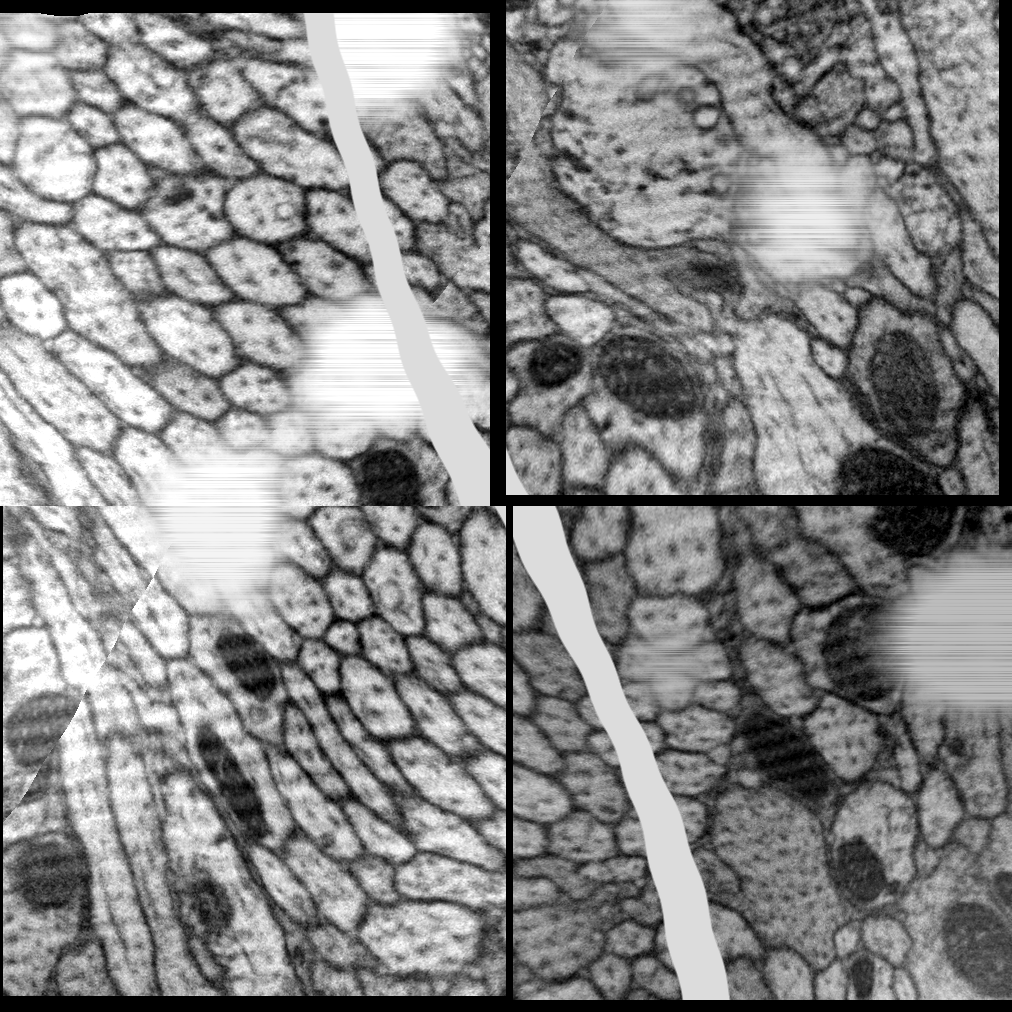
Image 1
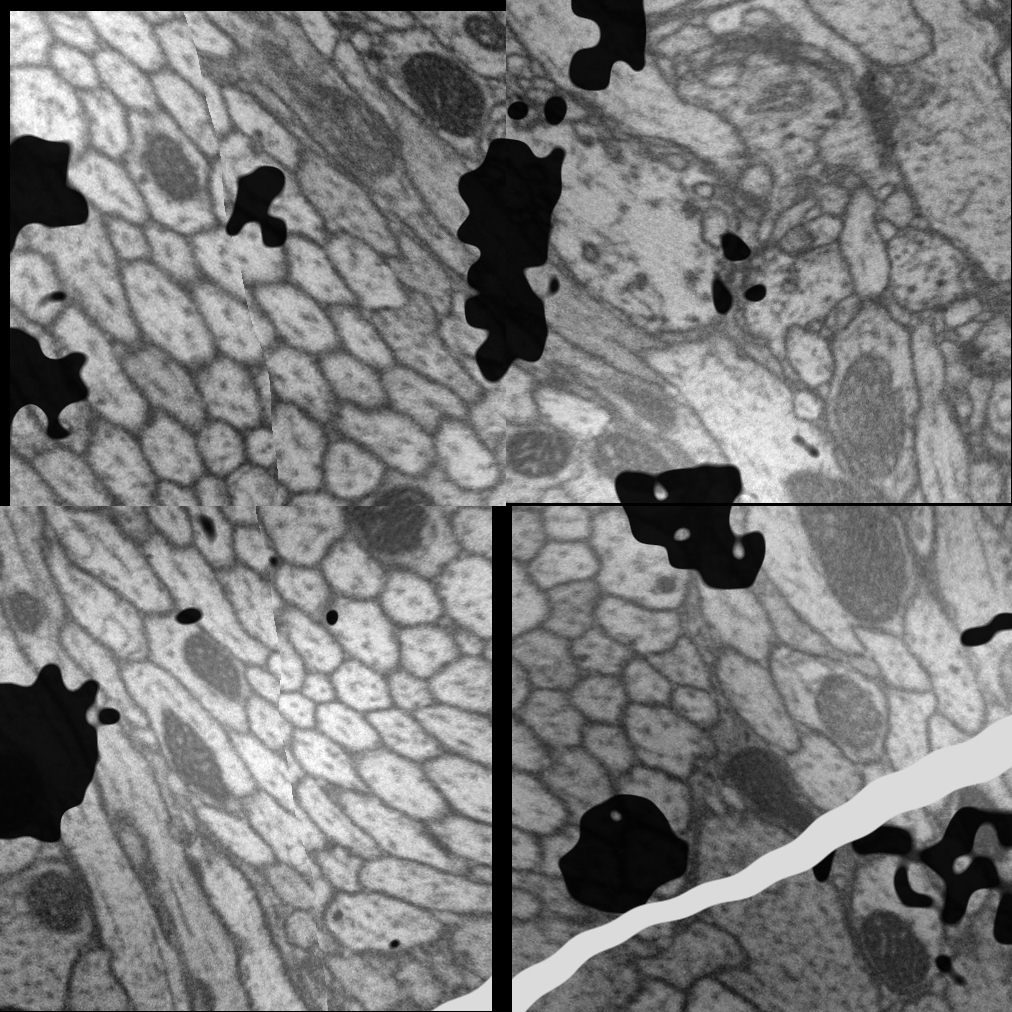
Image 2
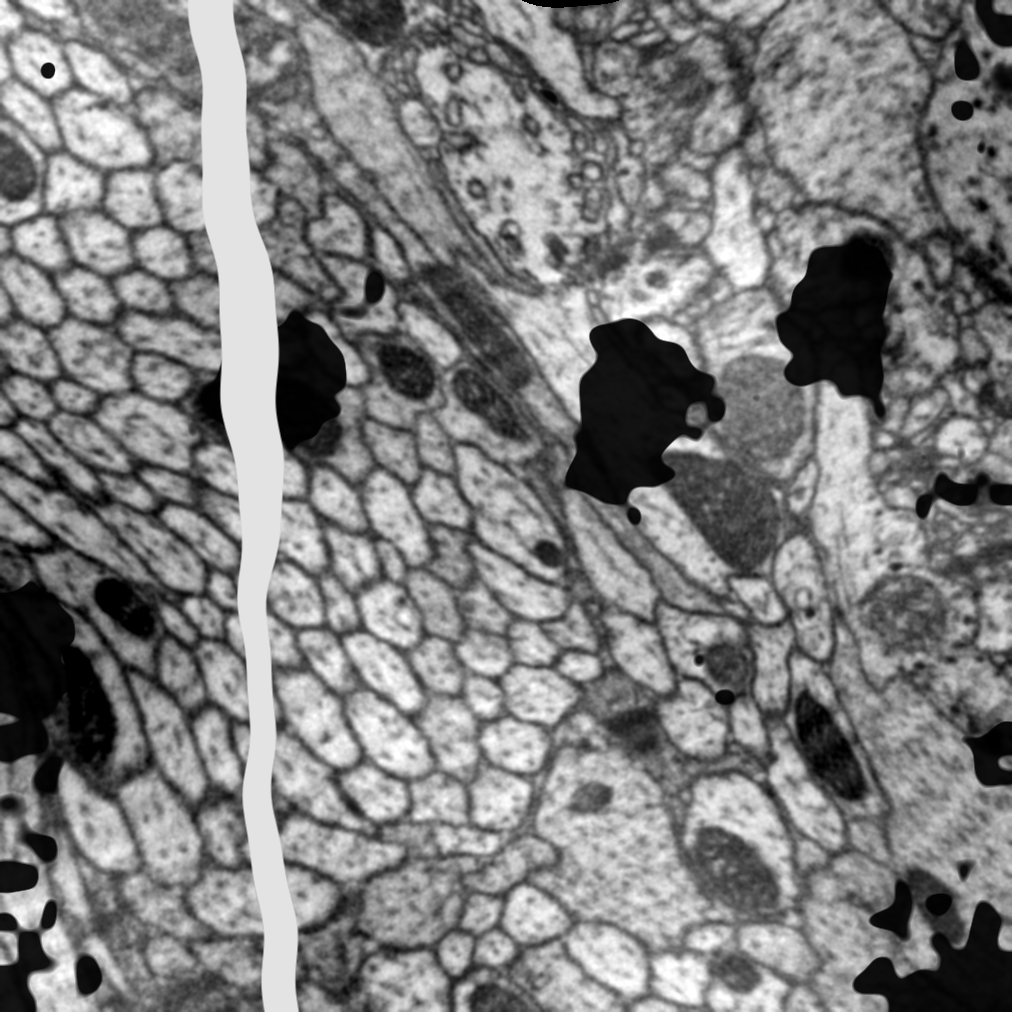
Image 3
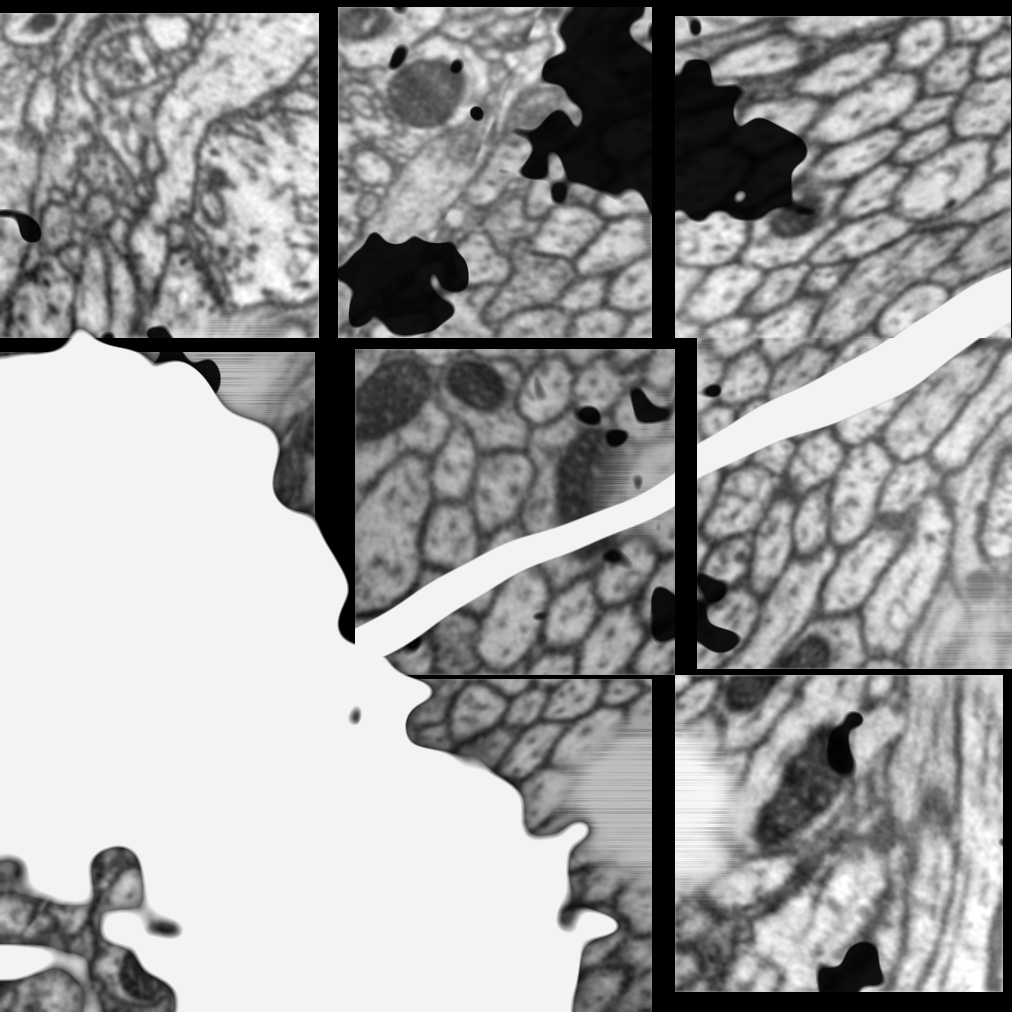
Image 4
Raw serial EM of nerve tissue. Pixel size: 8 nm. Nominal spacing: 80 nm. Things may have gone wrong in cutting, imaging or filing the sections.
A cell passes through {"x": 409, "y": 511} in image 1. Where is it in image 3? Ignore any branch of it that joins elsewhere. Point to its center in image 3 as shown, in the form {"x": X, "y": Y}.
{"x": 220, "y": 468}

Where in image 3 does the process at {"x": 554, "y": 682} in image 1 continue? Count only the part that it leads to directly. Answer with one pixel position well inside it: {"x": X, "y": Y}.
{"x": 433, "y": 598}

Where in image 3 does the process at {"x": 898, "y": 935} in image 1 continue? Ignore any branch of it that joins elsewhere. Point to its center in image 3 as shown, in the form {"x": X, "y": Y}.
{"x": 777, "y": 947}

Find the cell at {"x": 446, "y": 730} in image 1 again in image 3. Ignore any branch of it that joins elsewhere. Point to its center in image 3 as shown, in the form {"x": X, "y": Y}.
{"x": 324, "y": 655}

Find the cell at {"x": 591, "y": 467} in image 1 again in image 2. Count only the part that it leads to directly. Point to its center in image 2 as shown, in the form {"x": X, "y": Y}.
{"x": 568, "y": 524}

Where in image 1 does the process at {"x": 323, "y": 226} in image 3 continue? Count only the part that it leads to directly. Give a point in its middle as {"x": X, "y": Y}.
{"x": 478, "y": 266}

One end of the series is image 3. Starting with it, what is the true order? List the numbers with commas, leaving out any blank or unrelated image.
3, 2, 4, 1

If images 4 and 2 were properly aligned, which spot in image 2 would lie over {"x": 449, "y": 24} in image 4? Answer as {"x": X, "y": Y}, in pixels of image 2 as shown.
{"x": 417, "y": 21}

